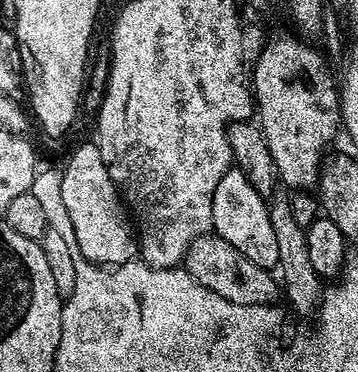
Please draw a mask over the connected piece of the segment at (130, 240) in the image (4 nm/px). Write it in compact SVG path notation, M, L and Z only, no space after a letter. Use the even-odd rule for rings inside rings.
M95 141L82 143L69 156L68 163L62 166L60 175L62 201L66 204L66 212L70 212L70 224L74 228L75 249L79 257L105 268L125 266L127 262L133 261L138 254L138 238L122 195Z

